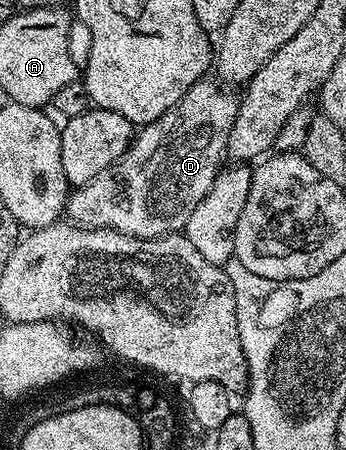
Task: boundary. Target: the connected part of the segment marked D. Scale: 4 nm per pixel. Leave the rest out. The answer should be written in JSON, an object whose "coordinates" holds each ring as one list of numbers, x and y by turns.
{"coordinates":[[202,78,167,114,144,125,134,135,132,144,109,171,99,174,91,182,74,187,69,193,67,216,79,228,110,228,137,240,154,240,160,236,177,234,191,218,191,210,203,202,211,190,218,172,222,171,227,153,227,138,237,117,238,97,232,96,216,79]]}

